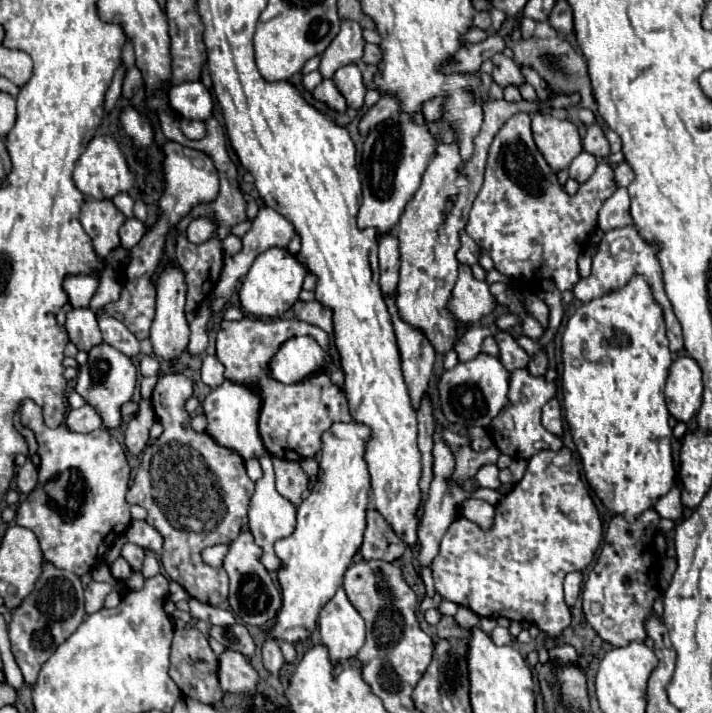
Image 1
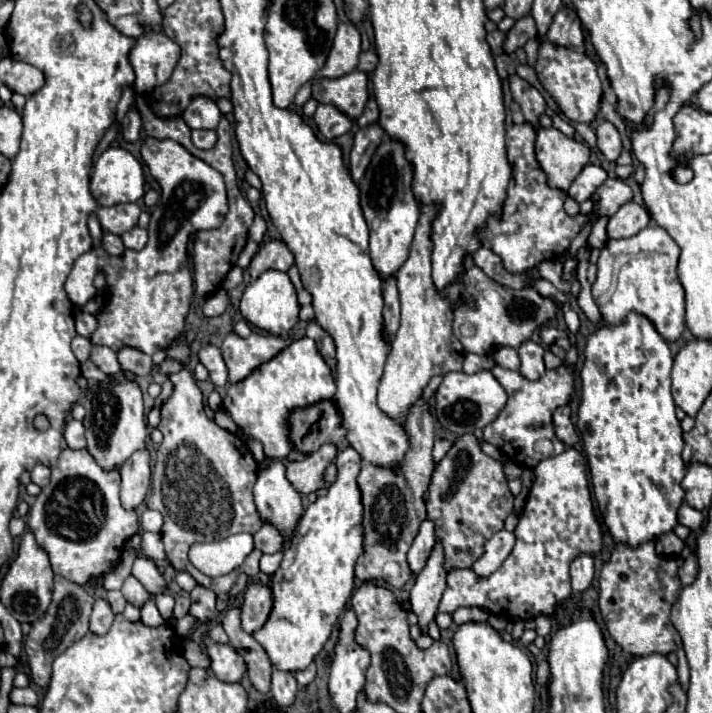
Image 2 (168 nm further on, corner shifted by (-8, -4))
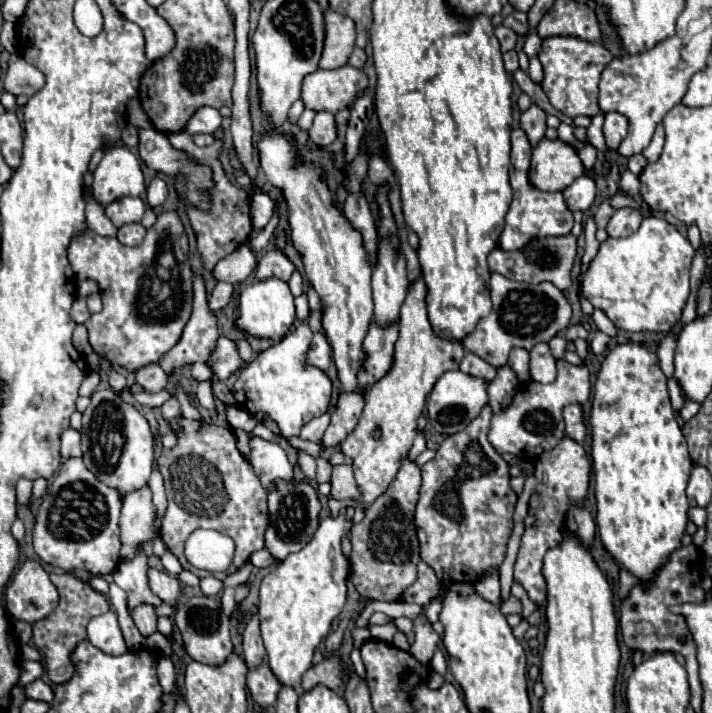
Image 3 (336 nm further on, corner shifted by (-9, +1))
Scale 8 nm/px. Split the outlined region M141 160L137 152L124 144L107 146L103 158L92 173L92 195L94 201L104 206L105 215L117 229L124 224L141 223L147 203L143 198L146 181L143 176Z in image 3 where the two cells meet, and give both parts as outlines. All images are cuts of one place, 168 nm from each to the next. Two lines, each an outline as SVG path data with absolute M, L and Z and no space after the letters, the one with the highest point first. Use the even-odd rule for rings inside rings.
M124 144L107 146L92 173L94 201L104 207L125 196L143 197L146 181L137 152Z
M125 196L104 207L105 215L117 229L124 224L141 223L147 203L143 197Z

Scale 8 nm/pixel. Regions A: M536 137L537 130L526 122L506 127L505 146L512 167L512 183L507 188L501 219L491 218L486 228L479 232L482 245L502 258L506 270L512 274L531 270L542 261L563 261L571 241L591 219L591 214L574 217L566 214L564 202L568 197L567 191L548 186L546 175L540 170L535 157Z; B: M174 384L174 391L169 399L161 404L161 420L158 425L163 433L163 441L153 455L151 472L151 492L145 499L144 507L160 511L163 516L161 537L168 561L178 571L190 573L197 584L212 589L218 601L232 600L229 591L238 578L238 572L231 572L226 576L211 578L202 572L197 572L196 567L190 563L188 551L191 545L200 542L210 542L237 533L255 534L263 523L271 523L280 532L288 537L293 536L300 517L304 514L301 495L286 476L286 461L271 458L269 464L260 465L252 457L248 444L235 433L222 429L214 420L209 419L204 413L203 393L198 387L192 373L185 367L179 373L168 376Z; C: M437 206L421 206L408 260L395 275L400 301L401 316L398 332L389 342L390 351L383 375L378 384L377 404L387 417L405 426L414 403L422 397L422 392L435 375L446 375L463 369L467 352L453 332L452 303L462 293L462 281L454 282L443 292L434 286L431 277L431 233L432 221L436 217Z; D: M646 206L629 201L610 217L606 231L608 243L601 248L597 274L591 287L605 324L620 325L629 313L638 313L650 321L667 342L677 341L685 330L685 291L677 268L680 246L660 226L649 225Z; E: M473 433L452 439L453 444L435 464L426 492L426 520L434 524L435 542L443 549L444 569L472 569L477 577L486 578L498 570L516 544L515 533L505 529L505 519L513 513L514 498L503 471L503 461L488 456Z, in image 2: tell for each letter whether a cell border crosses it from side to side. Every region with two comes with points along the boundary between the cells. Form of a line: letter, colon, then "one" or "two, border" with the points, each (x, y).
A: one
B: two, border (260, 465), (252, 488), (252, 497), (257, 511), (264, 522)
C: one
D: two, border (649, 225), (631, 236), (609, 239)
E: two, border (504, 527), (502, 530), (498, 530), (484, 544), (484, 551), (471, 565), (471, 568)

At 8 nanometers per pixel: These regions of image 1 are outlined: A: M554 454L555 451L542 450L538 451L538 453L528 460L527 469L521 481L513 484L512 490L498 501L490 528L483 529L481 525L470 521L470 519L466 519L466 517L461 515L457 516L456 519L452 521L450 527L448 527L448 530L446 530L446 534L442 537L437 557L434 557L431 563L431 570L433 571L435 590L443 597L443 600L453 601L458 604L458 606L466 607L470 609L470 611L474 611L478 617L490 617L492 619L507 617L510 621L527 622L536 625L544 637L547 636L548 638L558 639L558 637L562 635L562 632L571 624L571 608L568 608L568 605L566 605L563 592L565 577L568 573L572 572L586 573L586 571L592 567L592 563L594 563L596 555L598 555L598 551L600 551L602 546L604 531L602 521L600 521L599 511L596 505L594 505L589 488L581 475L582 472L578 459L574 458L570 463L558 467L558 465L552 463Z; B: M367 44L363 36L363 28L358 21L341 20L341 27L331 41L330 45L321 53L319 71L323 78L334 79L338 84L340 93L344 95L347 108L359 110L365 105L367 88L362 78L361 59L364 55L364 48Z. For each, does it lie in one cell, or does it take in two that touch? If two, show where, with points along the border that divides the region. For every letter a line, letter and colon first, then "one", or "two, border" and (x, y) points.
A: one
B: two, border (359, 65), (356, 63), (346, 64), (333, 75), (333, 78)

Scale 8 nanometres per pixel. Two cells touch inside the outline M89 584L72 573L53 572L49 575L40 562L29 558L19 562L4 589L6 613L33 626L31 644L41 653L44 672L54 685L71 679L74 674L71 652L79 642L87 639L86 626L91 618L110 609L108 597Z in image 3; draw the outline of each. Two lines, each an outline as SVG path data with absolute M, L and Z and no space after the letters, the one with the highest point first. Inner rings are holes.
M31 558L21 560L4 589L4 609L29 624L50 616L58 604L58 591L45 568Z
M53 572L50 574L51 582L55 584L58 591L58 604L50 616L37 620L32 624L33 637L31 644L39 650L42 662L45 666L44 672L51 682L63 684L71 679L74 674L73 663L70 659L71 652L79 642L87 639L86 626L91 618L99 616L110 609L108 597L94 590L90 582L79 579L72 573Z

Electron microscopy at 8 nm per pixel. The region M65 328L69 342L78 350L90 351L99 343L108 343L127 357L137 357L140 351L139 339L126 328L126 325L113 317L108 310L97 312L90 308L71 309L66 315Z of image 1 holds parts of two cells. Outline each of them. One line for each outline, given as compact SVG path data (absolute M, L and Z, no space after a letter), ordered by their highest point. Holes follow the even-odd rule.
M73 308L67 313L63 328L69 342L74 343L78 350L88 352L90 348L103 343L96 315L97 312L90 308Z
M100 309L97 311L96 318L103 342L114 346L118 351L125 353L127 357L137 357L140 351L139 339L126 328L126 325L113 317L108 310Z

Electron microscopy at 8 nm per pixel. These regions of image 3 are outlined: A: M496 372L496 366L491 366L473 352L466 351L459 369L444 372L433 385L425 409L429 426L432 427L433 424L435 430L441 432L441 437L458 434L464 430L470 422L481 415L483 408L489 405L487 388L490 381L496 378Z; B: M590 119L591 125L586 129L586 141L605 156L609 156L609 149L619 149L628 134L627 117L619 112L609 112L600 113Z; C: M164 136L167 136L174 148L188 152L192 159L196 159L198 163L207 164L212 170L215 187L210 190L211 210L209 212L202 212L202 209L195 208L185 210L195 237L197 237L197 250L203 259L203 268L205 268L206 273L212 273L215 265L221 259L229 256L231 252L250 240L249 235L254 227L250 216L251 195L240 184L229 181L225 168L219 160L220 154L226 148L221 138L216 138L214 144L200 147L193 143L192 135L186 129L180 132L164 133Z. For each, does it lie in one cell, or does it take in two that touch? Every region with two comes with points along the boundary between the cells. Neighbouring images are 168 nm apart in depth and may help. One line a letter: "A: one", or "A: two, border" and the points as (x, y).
A: two, border (459, 369), (466, 373), (479, 375), (489, 381)
B: two, border (604, 114), (601, 130), (604, 142), (609, 148)
C: one

